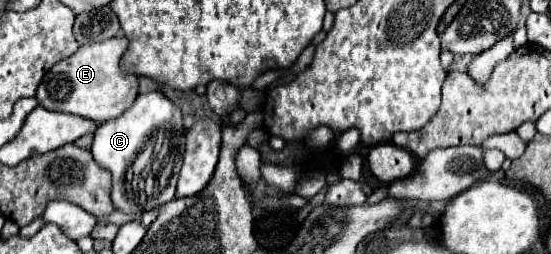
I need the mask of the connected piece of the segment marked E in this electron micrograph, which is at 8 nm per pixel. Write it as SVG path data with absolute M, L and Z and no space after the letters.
M113 37L95 45L79 47L75 55L59 61L49 69L49 73L45 73L35 95L39 105L49 111L81 115L97 123L105 123L125 113L139 95L137 77L123 73L119 67L119 59L127 45L129 41L125 37Z

